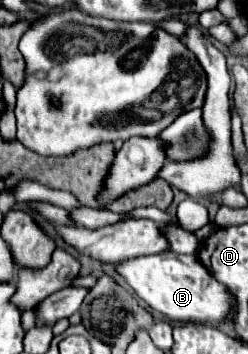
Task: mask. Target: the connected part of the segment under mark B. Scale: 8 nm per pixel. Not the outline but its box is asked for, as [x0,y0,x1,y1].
[116,251,232,321]

